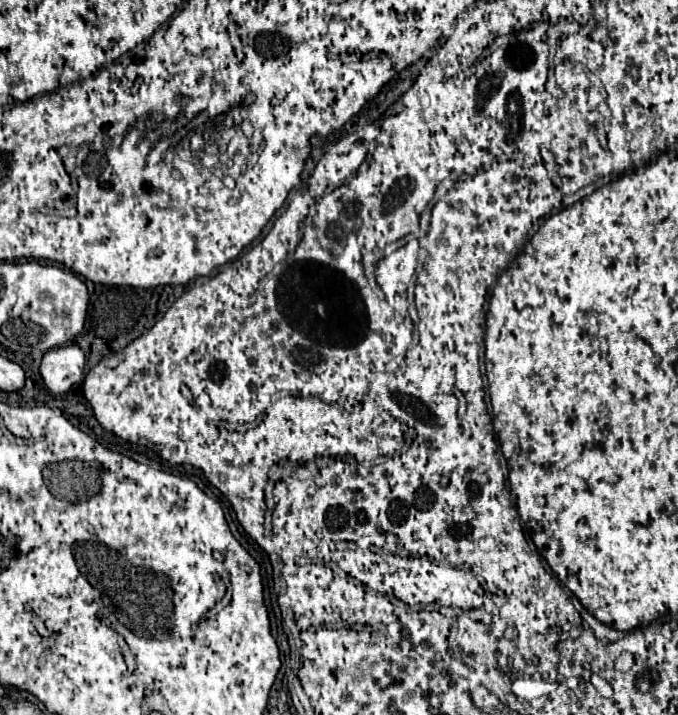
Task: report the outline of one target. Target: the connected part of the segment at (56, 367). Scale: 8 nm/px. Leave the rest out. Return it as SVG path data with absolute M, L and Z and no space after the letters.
M66 345L66 347L56 347L50 349L40 363L40 373L44 377L44 381L48 383L48 387L54 389L66 389L76 381L82 379L84 375L84 353L78 345Z

